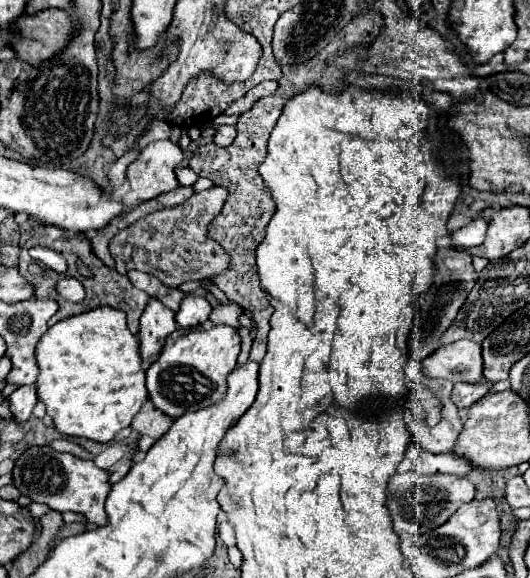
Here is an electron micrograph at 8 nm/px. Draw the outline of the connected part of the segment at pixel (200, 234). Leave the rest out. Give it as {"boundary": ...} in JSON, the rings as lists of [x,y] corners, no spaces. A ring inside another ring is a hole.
{"boundary":[[[213,186],[209,190],[195,192],[181,206],[153,212],[141,218],[139,222],[131,224],[129,228],[117,232],[117,236],[109,244],[111,256],[115,258],[115,268],[121,274],[127,274],[129,270],[153,274],[171,288],[189,280],[213,278],[229,270],[231,256],[223,250],[219,242],[207,236],[207,228],[213,218],[221,212],[227,194],[229,192],[223,186]]]}

